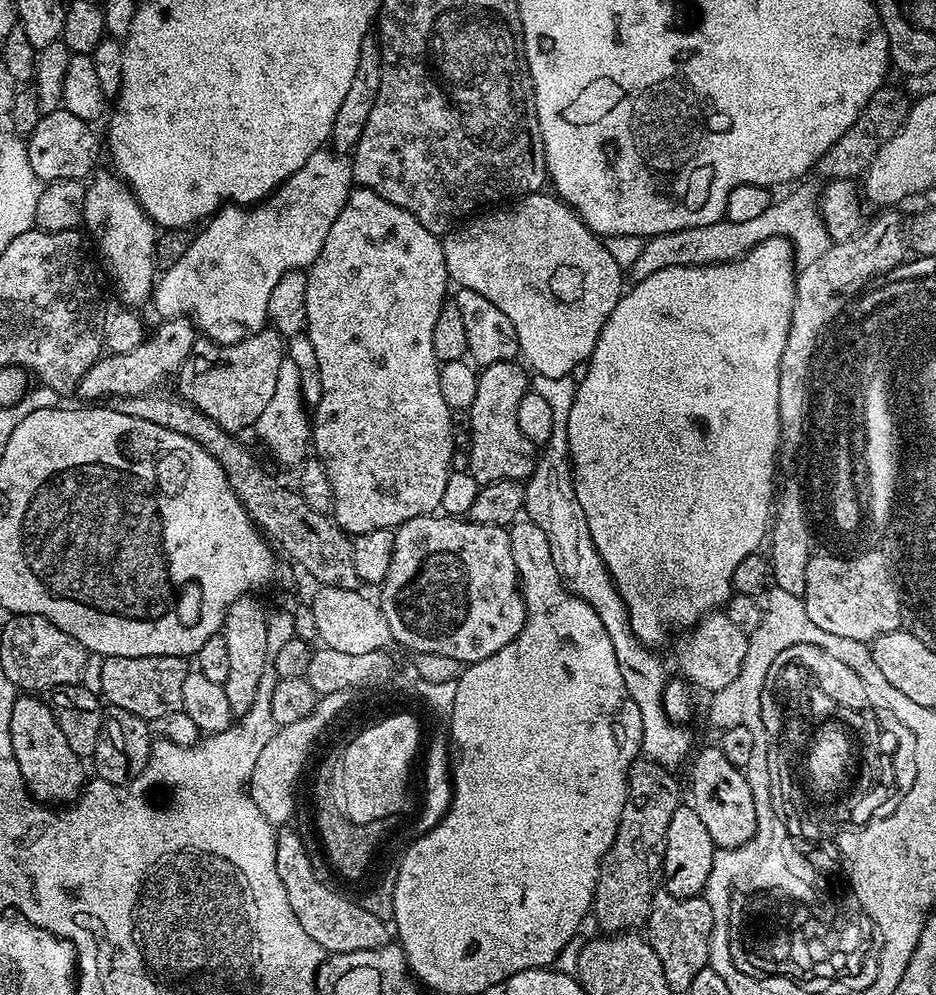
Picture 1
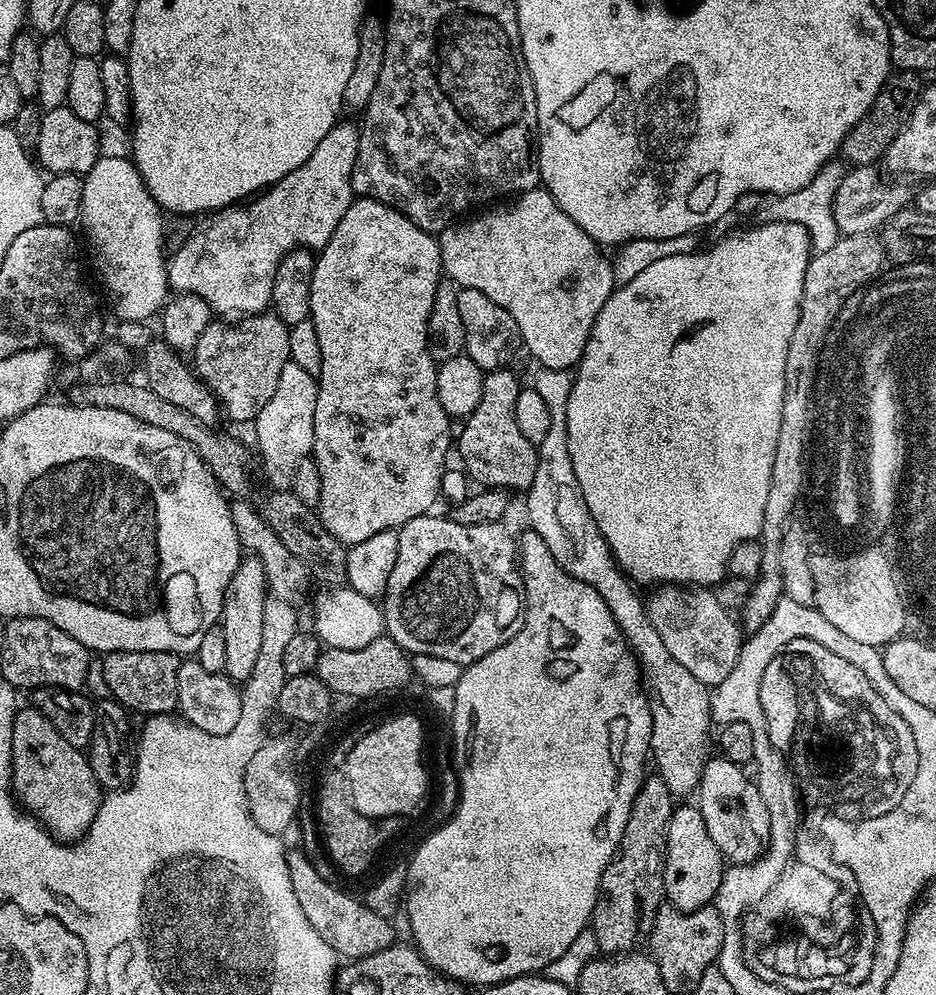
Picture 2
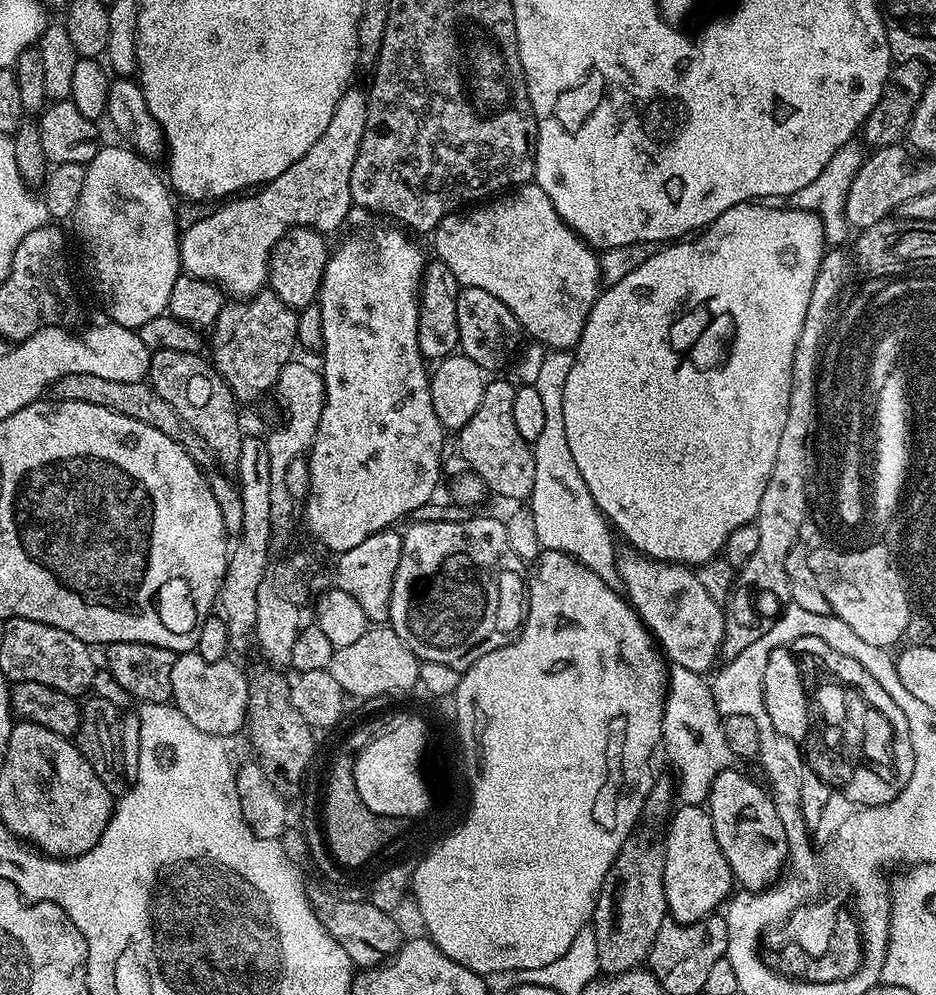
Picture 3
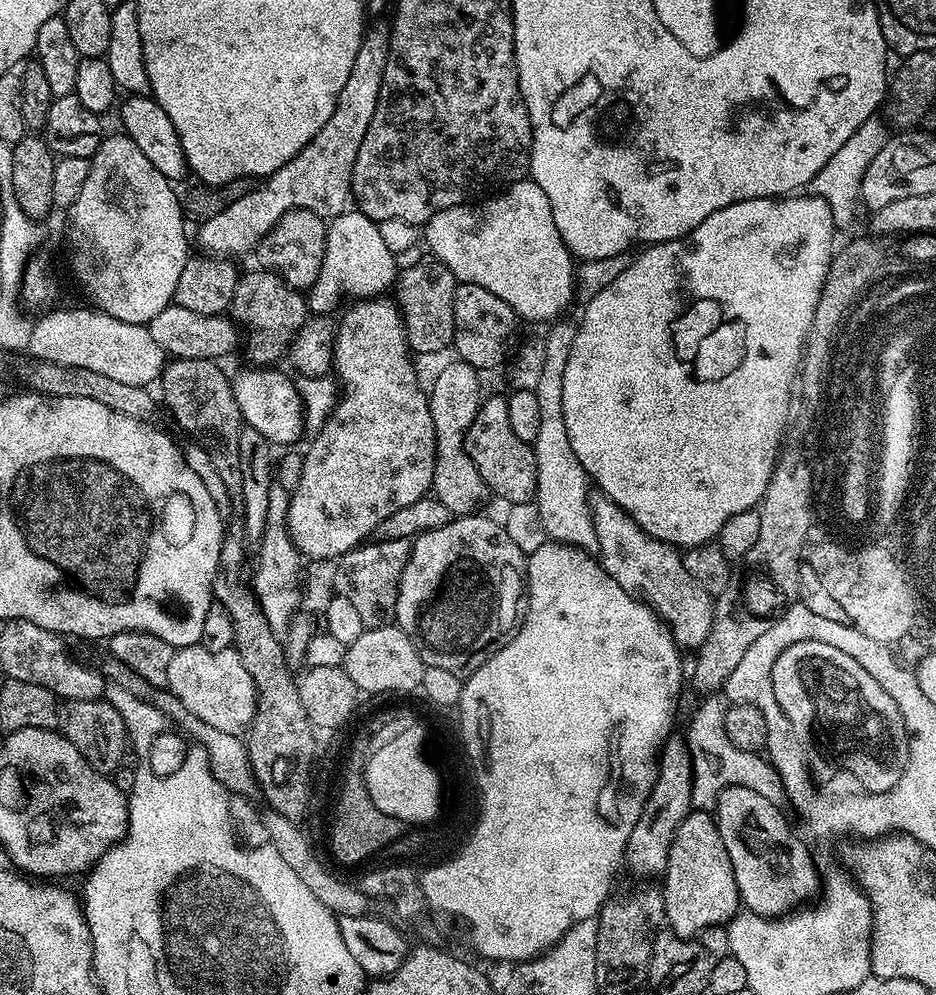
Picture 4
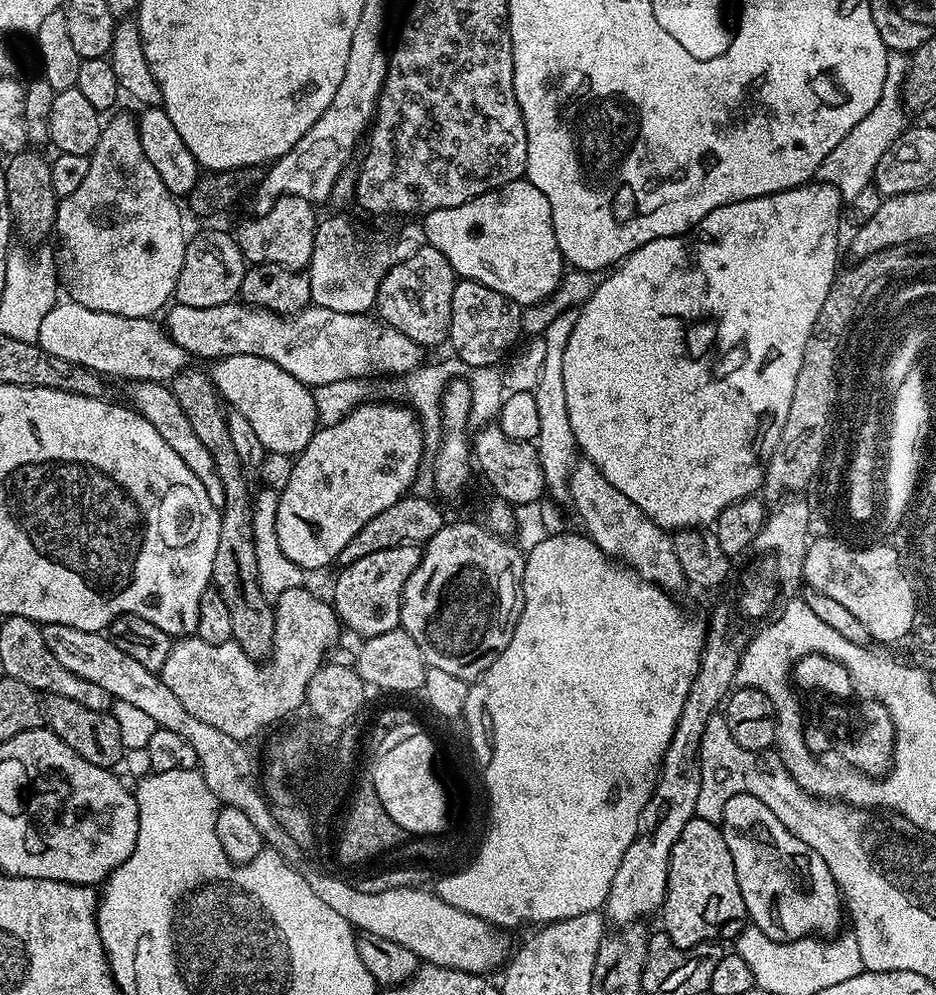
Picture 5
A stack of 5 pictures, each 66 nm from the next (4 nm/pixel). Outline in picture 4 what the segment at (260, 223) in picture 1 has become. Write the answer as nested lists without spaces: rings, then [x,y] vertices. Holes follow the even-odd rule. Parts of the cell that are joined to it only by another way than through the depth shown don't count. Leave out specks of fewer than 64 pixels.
[[[376,24],[364,33],[364,40],[358,46],[358,55],[354,57],[354,67],[350,69],[350,78],[346,78],[346,86],[342,86],[342,94],[338,94],[338,102],[334,106],[334,114],[318,134],[302,151],[294,154],[286,166],[282,166],[263,181],[261,186],[242,194],[238,202],[230,202],[222,214],[214,214],[214,218],[203,221],[200,228],[200,244],[205,253],[221,258],[237,258],[253,251],[260,239],[273,228],[290,210],[301,208],[325,218],[333,218],[349,207],[352,194],[352,171],[354,158],[358,158],[358,146],[362,146],[362,138],[366,138],[366,129],[370,127],[370,118],[374,118],[374,106],[378,106],[378,90],[382,90],[382,74],[386,74],[386,54],[388,53],[389,25]]]

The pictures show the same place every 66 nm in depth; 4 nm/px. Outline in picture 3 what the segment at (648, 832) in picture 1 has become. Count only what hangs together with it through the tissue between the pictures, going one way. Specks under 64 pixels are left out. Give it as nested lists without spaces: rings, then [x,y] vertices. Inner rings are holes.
[[[633,834],[628,837],[620,853],[614,858],[610,870],[596,896],[590,925],[597,939],[598,962],[604,976],[617,976],[632,972],[647,961],[654,938],[668,916],[668,903],[664,893],[664,854],[659,843],[651,844],[644,836]]]

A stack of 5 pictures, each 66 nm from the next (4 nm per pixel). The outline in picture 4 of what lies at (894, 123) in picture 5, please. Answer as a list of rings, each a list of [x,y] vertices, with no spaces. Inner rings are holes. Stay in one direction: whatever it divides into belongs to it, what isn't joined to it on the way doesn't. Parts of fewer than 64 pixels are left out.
[[[875,116],[864,122],[846,140],[845,145],[834,154],[834,157],[830,158],[825,166],[822,166],[821,170],[818,170],[818,174],[808,184],[809,193],[823,198],[830,206],[837,229],[844,230],[853,222],[856,216],[856,208],[859,209],[860,206],[861,182],[866,168],[870,166],[875,155],[878,154],[878,151],[887,140],[887,125],[882,120],[881,122],[879,120],[881,119]]]

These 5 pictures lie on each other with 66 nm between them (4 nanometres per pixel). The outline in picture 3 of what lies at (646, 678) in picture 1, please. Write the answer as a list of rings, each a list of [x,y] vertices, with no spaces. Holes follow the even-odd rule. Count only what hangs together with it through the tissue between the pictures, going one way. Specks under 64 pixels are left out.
[[[548,350],[542,358],[542,367],[534,385],[542,401],[545,424],[542,435],[533,442],[534,490],[532,504],[532,528],[540,539],[540,548],[550,552],[565,552],[582,566],[586,566],[614,589],[621,587],[616,569],[617,544],[612,542],[613,529],[598,510],[578,465],[570,454],[566,439],[566,421],[562,415],[562,393],[566,390],[566,378],[570,374],[573,353],[568,350]],[[673,667],[669,671],[660,739],[662,741],[662,752],[668,755],[669,762],[680,771],[680,784],[678,780],[679,799],[686,804],[703,805],[708,799],[708,791],[714,782],[714,778],[724,769],[733,767],[734,757],[730,746],[726,742],[724,721],[716,710],[711,683],[701,673],[678,667]]]

